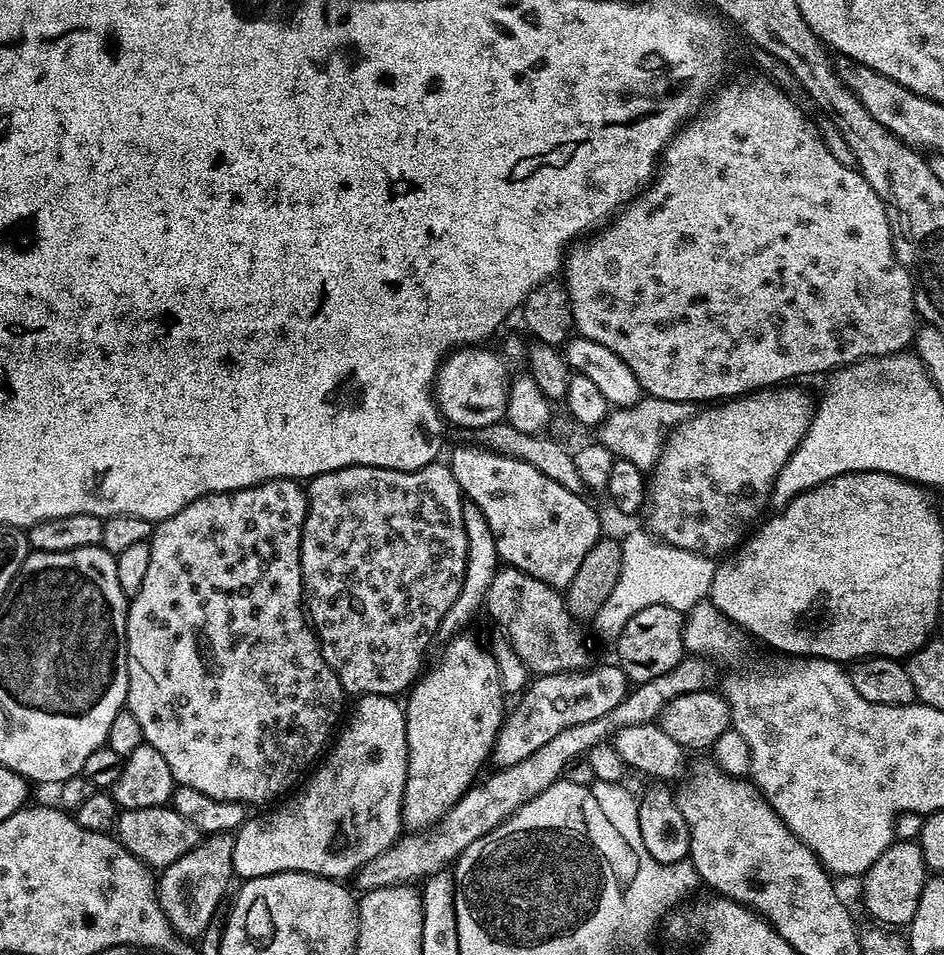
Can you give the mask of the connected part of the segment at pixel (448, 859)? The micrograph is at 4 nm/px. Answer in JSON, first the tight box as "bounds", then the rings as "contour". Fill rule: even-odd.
{"bounds":[367,654,717,888],"contour":[[[688,654],[683,657],[678,665],[673,668],[672,672],[662,674],[661,677],[652,678],[650,681],[641,683],[639,686],[633,687],[622,702],[618,703],[609,713],[603,714],[594,721],[582,722],[581,725],[570,726],[569,729],[562,730],[560,734],[556,734],[550,742],[546,742],[544,746],[535,750],[534,754],[526,758],[525,761],[518,762],[509,768],[497,771],[497,776],[486,781],[477,783],[468,789],[468,792],[459,800],[458,803],[443,817],[443,819],[435,825],[433,829],[423,832],[411,833],[403,835],[387,852],[383,852],[378,858],[373,860],[372,869],[367,871],[369,876],[369,885],[375,888],[392,887],[395,884],[416,884],[418,880],[422,880],[428,876],[432,876],[444,868],[448,867],[458,856],[462,855],[472,843],[483,841],[485,838],[493,835],[510,817],[515,816],[516,812],[531,803],[532,800],[538,798],[540,794],[547,791],[552,784],[561,779],[567,773],[570,765],[581,759],[591,748],[611,741],[618,730],[622,730],[626,726],[638,726],[639,724],[651,724],[661,715],[664,707],[672,702],[674,698],[679,698],[682,694],[691,694],[694,691],[702,691],[711,689],[716,680],[717,665],[713,663],[709,657],[699,654]]]}

